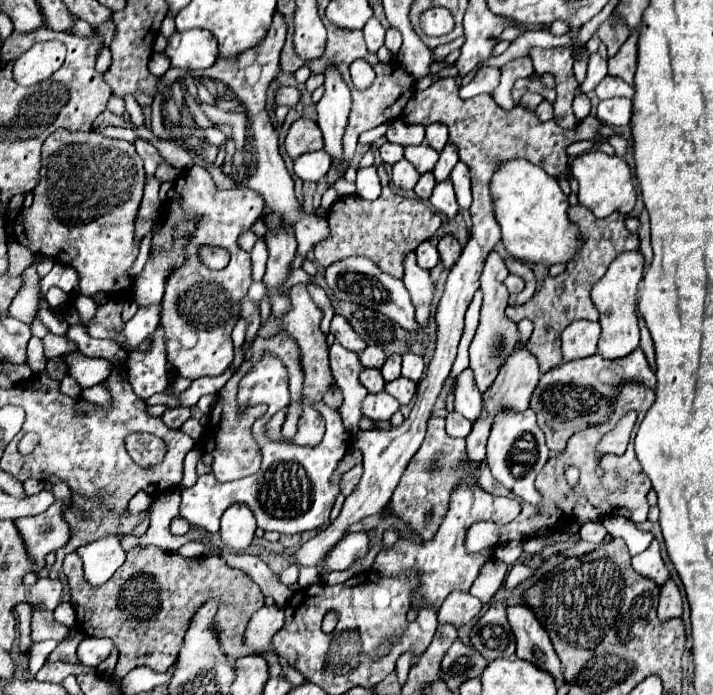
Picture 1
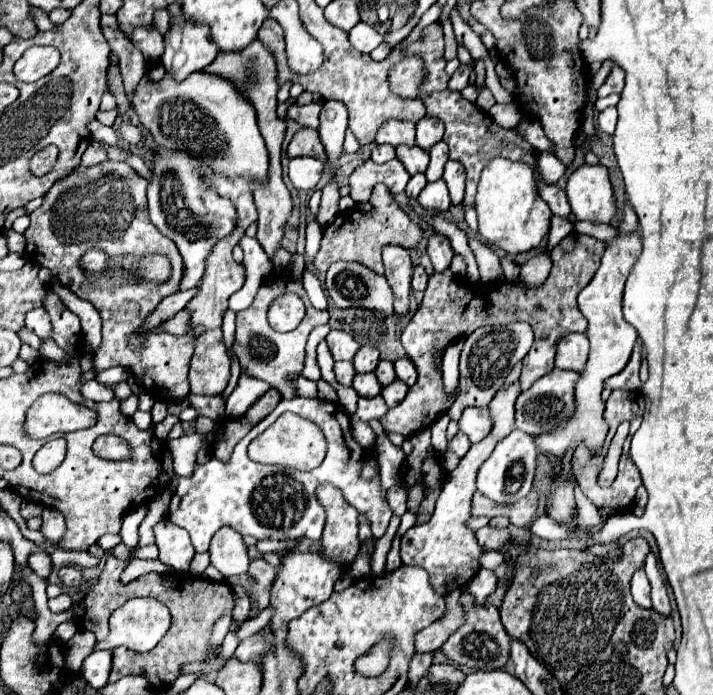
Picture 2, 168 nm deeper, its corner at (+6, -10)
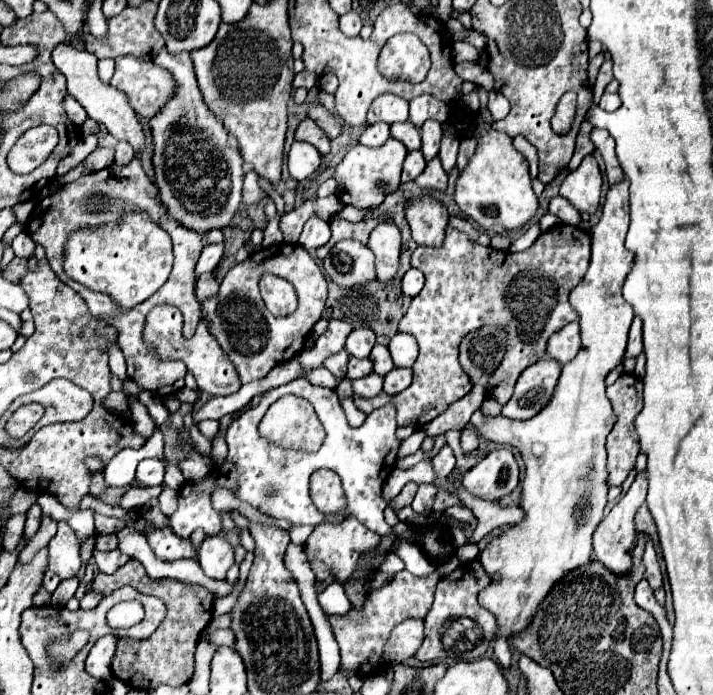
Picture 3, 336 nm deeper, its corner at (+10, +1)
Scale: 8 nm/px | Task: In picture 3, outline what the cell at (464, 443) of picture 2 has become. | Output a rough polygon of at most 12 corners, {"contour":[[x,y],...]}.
{"contour":[[470,428],[460,430],[464,452],[478,446],[478,434]]}

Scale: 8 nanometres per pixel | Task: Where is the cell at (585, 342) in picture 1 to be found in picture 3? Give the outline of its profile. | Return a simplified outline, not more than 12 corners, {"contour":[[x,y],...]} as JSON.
{"contour":[[578,322],[566,324],[548,340],[548,356],[560,364],[580,350]]}

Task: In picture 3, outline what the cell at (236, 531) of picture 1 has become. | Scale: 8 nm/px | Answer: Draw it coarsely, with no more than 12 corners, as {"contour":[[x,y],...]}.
{"contour":[[224,536],[206,538],[198,552],[210,578],[226,578],[234,546]]}

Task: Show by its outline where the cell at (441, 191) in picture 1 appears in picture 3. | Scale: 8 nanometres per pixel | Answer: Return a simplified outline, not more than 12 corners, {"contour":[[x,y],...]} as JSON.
{"contour":[[440,158],[426,164],[416,178],[424,190],[446,190],[446,172]]}

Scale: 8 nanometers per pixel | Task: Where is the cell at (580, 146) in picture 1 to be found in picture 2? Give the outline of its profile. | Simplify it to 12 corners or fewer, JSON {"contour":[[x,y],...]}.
{"contour":[[552,153],[538,157],[538,171],[546,185],[564,175],[566,165]]}

